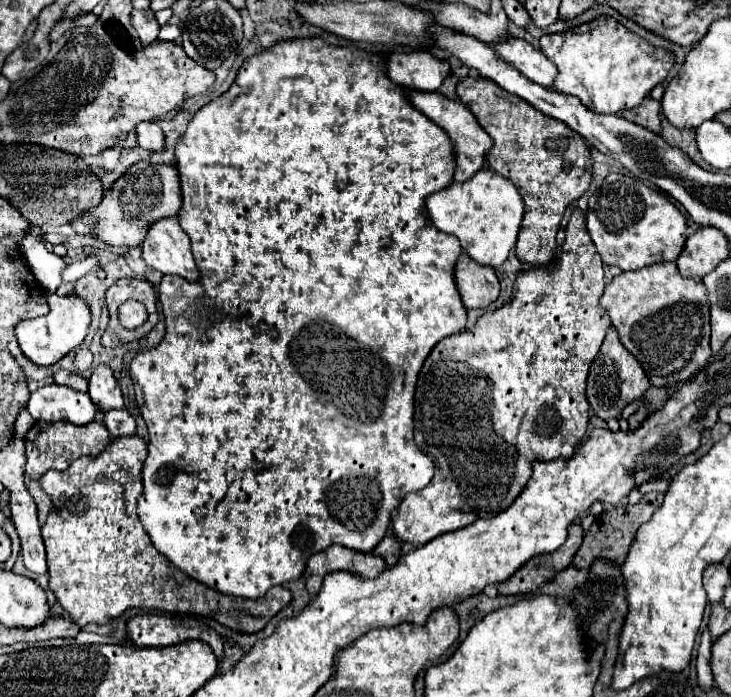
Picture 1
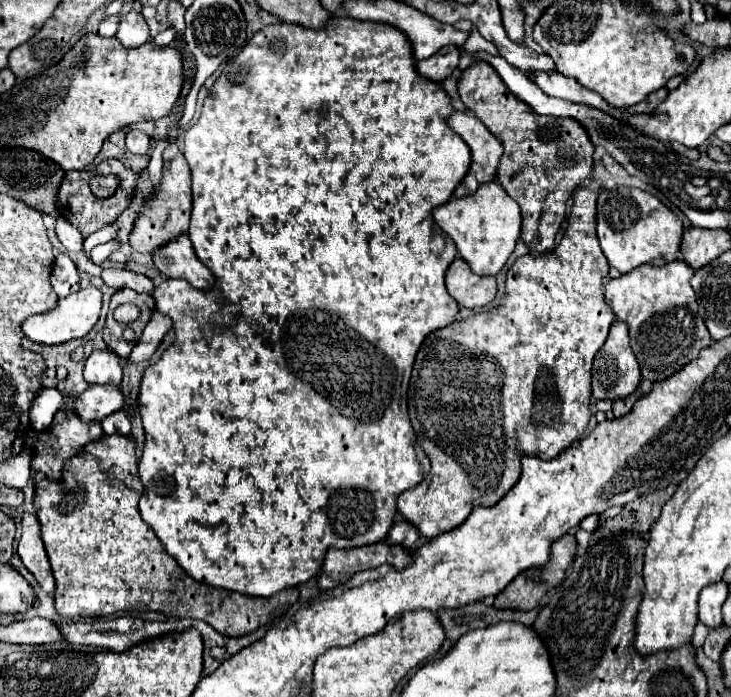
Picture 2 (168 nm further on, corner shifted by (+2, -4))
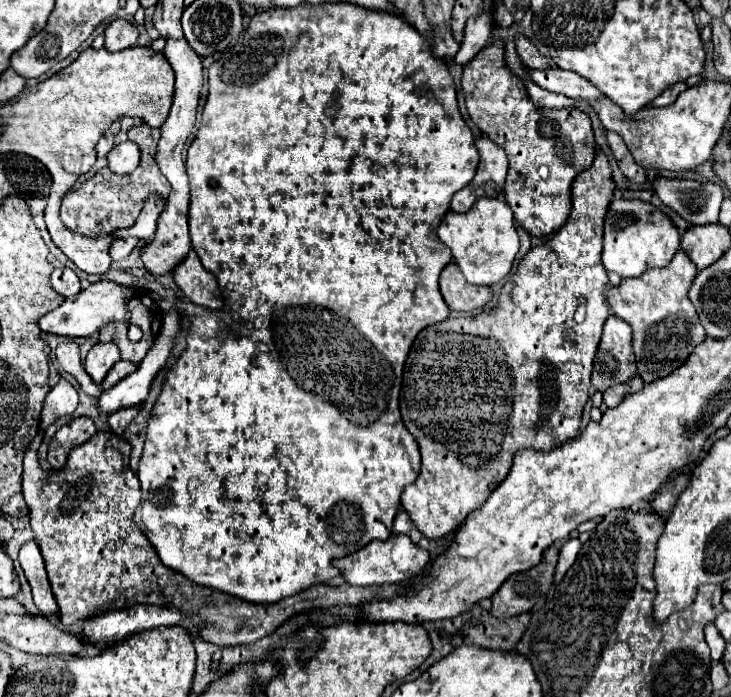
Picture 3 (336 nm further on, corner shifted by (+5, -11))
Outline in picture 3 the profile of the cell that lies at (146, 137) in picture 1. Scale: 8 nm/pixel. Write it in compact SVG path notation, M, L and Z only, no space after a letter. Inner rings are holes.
M130 140L124 142L124 144L118 144L114 146L108 154L106 154L106 160L108 160L108 168L116 174L130 174L136 170L138 166L138 160L140 160L140 150L136 148L136 144L132 144Z

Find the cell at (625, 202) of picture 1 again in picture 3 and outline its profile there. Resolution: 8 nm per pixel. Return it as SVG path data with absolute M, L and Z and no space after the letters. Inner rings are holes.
M626 198L612 200L604 222L604 252L602 252L602 262L608 272L616 272L622 278L632 278L632 276L640 276L650 268L664 268L676 254L678 246L680 246L680 234L672 224L672 220L662 210L642 200L626 200Z

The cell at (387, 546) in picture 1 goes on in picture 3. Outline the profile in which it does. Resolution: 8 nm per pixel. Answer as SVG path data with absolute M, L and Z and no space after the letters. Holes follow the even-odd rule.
M400 510L400 514L396 516L396 520L394 520L394 530L392 530L392 532L394 532L394 534L406 534L406 536L410 536L414 542L418 542L418 540L422 538L420 530L412 524L408 512L404 512L404 510Z

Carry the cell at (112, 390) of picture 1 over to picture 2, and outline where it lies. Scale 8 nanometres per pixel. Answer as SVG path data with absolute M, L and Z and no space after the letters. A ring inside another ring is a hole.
M93 351L85 361L83 377L89 385L121 385L121 365L113 351Z

